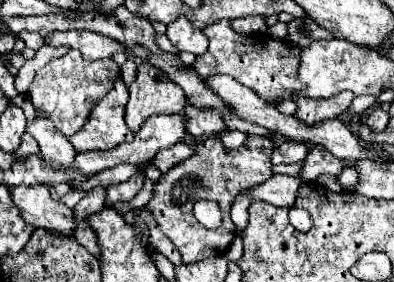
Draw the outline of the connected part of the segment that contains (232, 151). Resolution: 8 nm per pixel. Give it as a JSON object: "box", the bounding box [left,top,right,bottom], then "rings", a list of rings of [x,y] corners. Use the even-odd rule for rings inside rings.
{"box":[147,136,275,264],"rings":[[[213,136],[195,144],[195,154],[191,158],[183,160],[179,166],[173,166],[159,178],[153,190],[153,202],[149,202],[147,208],[153,212],[161,232],[181,252],[183,264],[199,262],[211,256],[223,256],[227,252],[229,244],[235,238],[235,224],[231,222],[229,216],[231,204],[241,192],[255,188],[273,176],[271,170],[273,148],[275,148],[273,142],[263,136],[247,136],[245,144],[239,148],[225,148],[221,140]],[[199,198],[209,198],[219,204],[223,212],[219,228],[207,230],[197,222],[197,218],[193,216],[193,204]]]}

